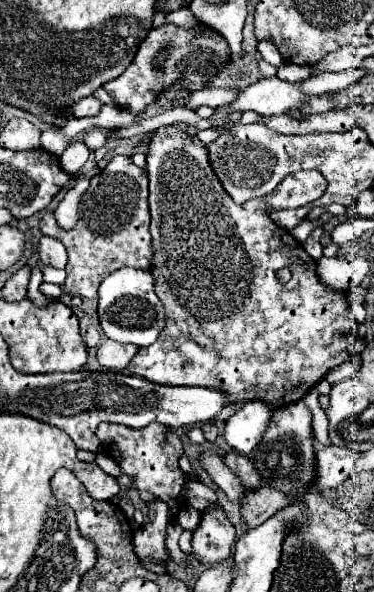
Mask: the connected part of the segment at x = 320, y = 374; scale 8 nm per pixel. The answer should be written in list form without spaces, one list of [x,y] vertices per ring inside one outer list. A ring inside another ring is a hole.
[[[172,125],[170,127],[160,127],[152,133],[152,141],[150,141],[146,157],[148,157],[146,173],[148,173],[148,179],[150,179],[150,217],[152,217],[150,235],[152,235],[152,249],[154,249],[150,273],[154,277],[154,291],[164,305],[166,323],[164,323],[162,333],[158,335],[158,339],[152,345],[138,349],[138,353],[134,355],[130,365],[126,367],[126,373],[148,379],[152,383],[160,383],[160,385],[172,385],[172,387],[182,387],[184,385],[184,387],[218,389],[226,395],[228,405],[240,403],[240,401],[262,401],[270,407],[284,407],[288,403],[300,401],[320,379],[324,379],[332,369],[336,369],[342,361],[346,361],[350,341],[344,341],[344,337],[348,333],[356,331],[356,321],[354,321],[354,317],[348,309],[350,307],[348,297],[342,291],[326,287],[318,279],[316,261],[302,249],[302,245],[286,229],[278,227],[270,219],[270,213],[278,211],[278,209],[298,209],[298,207],[304,207],[304,205],[316,201],[326,191],[326,179],[318,171],[296,171],[294,175],[288,175],[282,181],[282,187],[274,189],[270,195],[260,197],[260,199],[250,199],[246,205],[236,205],[230,199],[230,195],[224,191],[224,187],[220,185],[220,181],[214,175],[210,163],[206,161],[206,145],[202,141],[198,141],[196,137],[176,129]],[[282,267],[288,267],[290,273],[292,273],[288,283],[280,283],[276,279],[276,271],[282,269]]]

